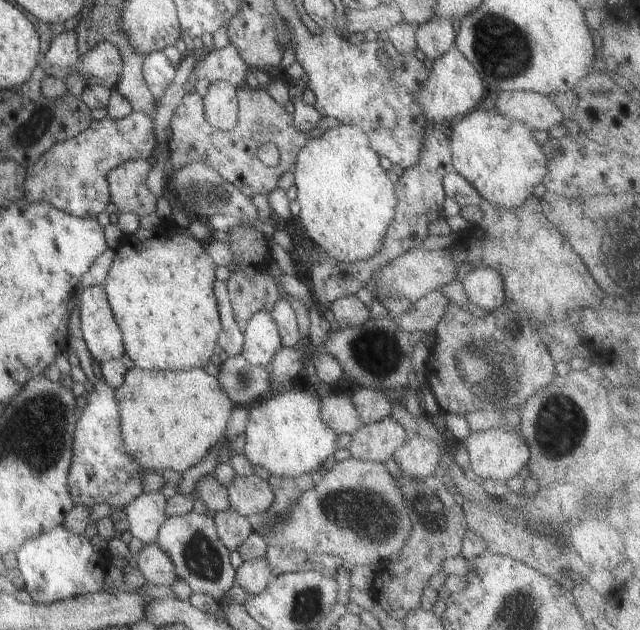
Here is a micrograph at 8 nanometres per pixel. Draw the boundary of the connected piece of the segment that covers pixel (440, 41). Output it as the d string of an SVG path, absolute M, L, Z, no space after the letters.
M435 17L418 25L414 32L414 41L416 48L434 61L454 44L454 36L451 20Z

